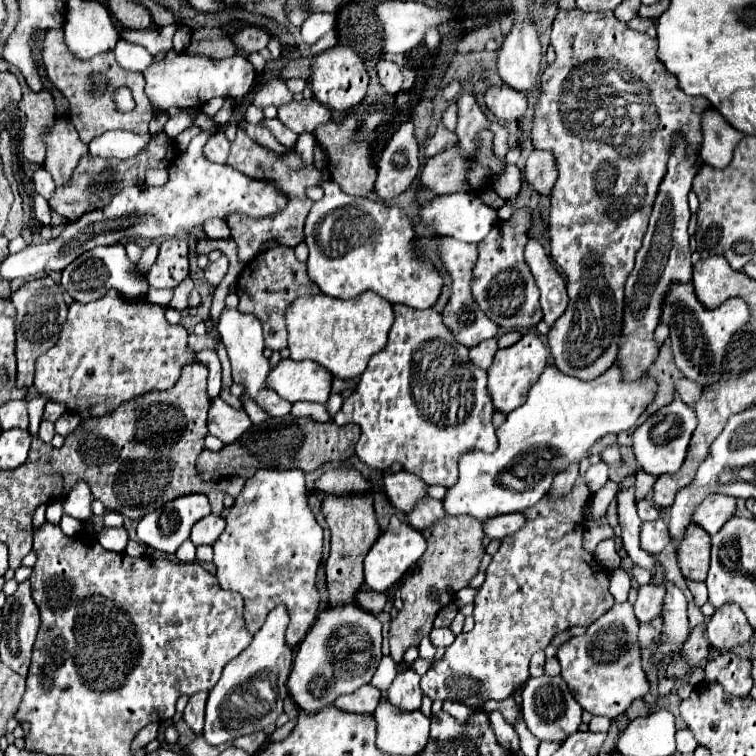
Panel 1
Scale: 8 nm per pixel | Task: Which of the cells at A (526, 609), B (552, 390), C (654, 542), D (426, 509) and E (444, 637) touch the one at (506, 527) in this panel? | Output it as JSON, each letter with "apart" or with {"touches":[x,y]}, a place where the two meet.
{"A":{"touches":[519,529]},"B":{"touches":[502,515]},"C":"apart","D":"apart","E":"apart"}

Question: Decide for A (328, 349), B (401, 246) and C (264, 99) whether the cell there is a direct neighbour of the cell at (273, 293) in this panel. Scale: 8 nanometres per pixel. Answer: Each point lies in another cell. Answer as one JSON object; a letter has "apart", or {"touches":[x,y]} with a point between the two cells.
{"A":{"touches":[287,308]},"B":{"touches":[311,279]},"C":"apart"}

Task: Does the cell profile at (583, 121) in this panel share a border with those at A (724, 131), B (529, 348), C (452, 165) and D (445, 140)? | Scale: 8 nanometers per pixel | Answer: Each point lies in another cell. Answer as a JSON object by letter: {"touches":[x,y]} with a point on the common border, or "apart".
{"A":{"touches":[700,128]},"B":{"touches":[546,345]},"C":"apart","D":"apart"}

